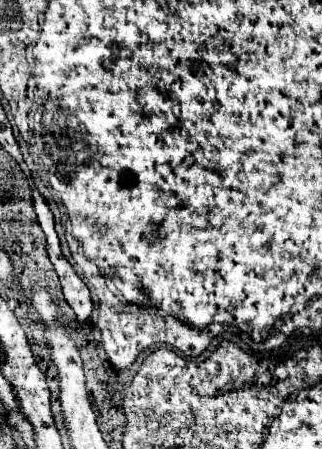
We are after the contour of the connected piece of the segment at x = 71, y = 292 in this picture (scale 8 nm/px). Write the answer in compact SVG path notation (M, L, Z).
M45 224L42 231L46 238L49 260L53 262L55 272L57 272L57 276L61 280L61 286L63 286L63 296L65 296L67 304L73 308L73 312L77 314L77 320L85 322L91 316L91 310L93 310L89 290L83 284L83 280L75 274L71 264L63 258L61 250L59 250L59 238L57 238L55 228L51 228L51 224Z

